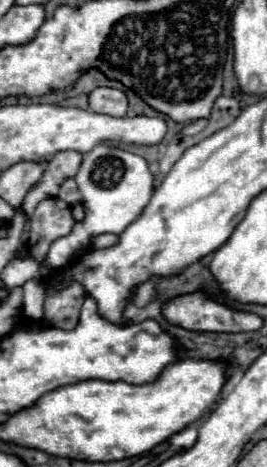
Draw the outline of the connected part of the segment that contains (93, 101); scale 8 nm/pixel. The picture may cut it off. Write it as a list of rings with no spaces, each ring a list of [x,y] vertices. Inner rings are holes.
[[[97,87],[89,93],[89,109],[95,113],[105,113],[113,117],[123,117],[127,113],[129,101],[121,89],[115,87]]]

